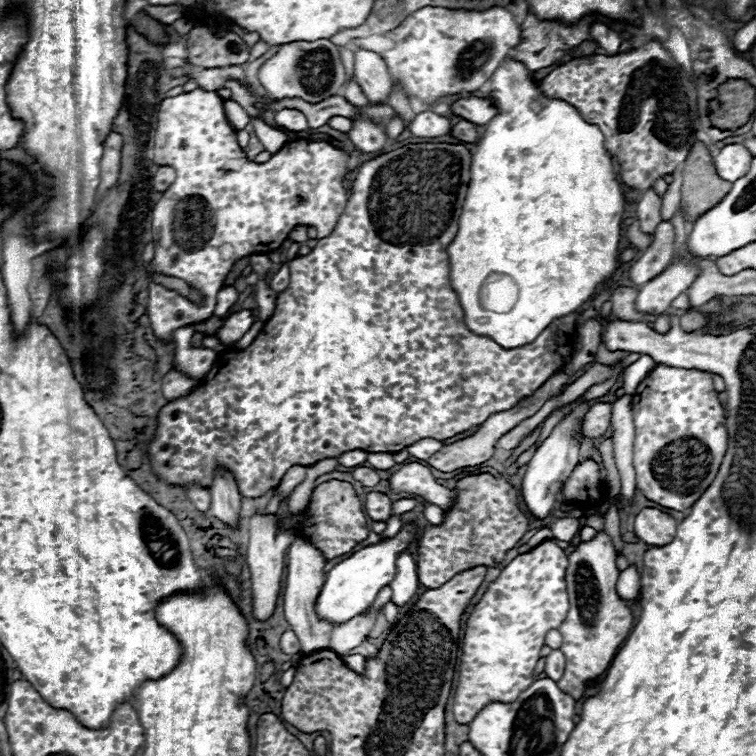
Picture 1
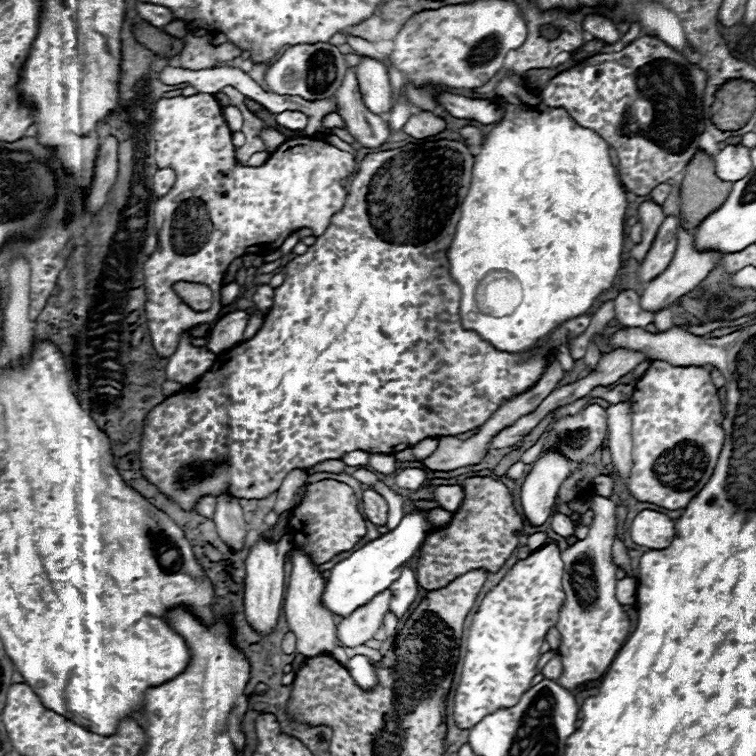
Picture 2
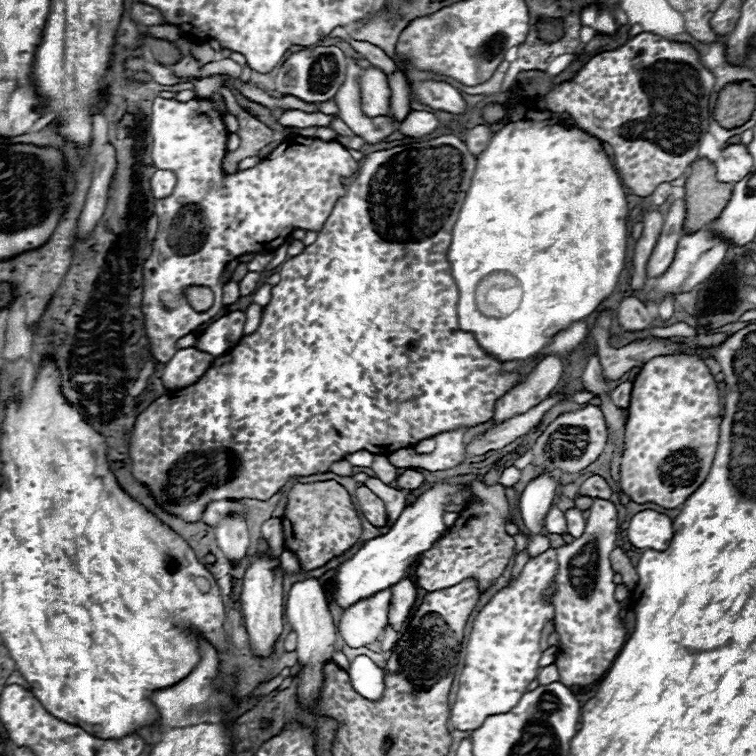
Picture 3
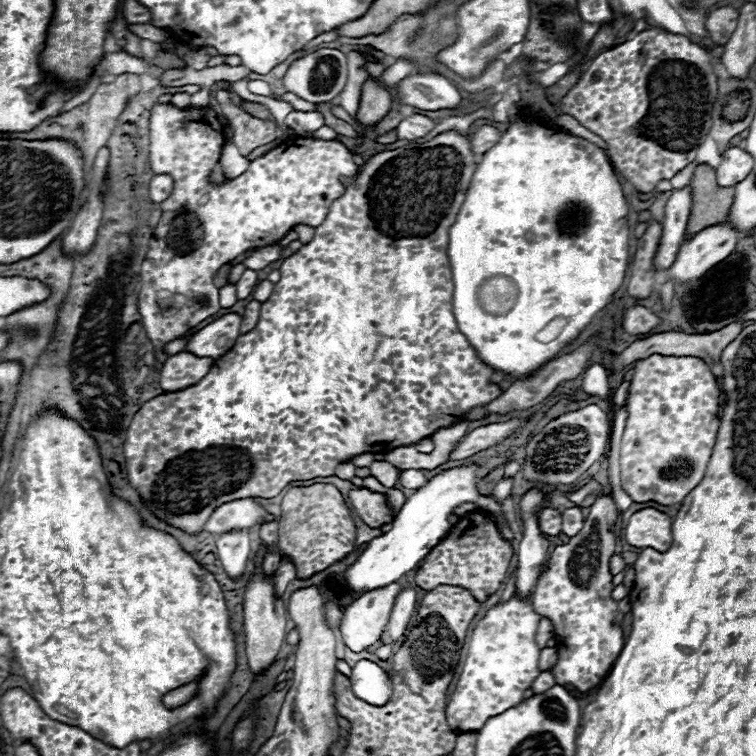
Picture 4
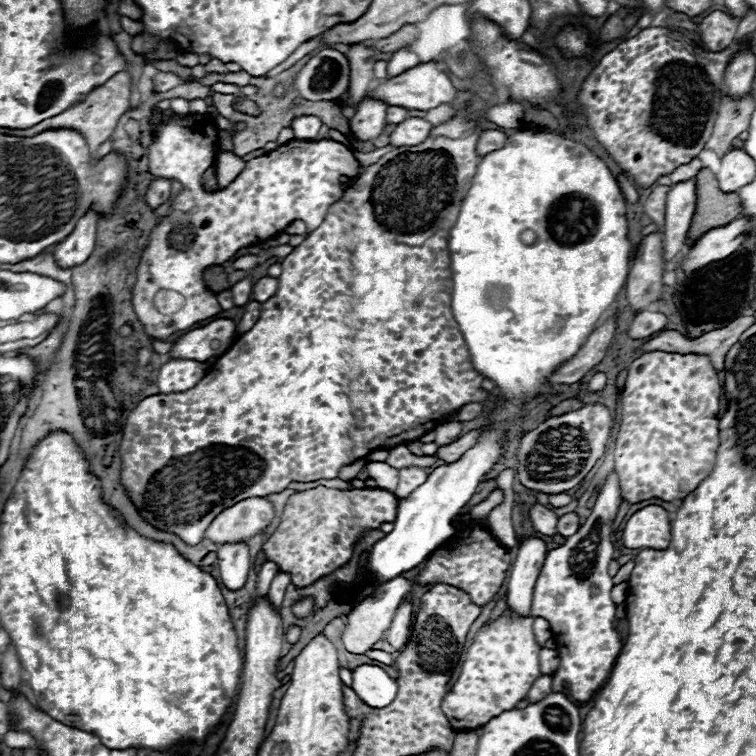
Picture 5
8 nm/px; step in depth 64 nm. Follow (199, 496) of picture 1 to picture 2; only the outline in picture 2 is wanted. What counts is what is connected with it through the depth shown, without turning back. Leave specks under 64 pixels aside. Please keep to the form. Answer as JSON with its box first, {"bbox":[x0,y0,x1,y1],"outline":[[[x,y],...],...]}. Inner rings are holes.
{"bbox":[196,496,214,518],"outline":[[[204,496],[204,498],[200,498],[200,502],[196,504],[196,512],[200,514],[200,516],[206,516],[206,518],[212,518],[212,514],[214,514],[214,498],[212,496]]]}

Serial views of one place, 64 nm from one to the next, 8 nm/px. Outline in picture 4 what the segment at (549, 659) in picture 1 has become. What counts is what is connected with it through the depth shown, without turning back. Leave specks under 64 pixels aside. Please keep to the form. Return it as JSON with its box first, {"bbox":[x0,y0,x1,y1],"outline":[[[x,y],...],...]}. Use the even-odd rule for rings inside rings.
{"bbox":[532,670,556,694],"outline":[[[544,670],[544,672],[540,672],[540,676],[534,680],[532,690],[534,690],[534,694],[538,694],[538,692],[546,692],[546,688],[552,688],[554,684],[556,684],[556,680],[554,680],[554,672],[552,672],[552,670]]]}

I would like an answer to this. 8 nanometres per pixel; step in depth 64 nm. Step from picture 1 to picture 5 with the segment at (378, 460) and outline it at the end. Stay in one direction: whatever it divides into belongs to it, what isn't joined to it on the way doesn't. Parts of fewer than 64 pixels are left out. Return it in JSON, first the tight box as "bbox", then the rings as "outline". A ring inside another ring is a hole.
{"bbox":[366,462,398,492],"outline":[[[368,462],[366,470],[368,470],[370,478],[376,480],[378,488],[390,490],[390,492],[396,490],[396,486],[398,486],[398,470],[396,468],[388,466],[386,462]]]}

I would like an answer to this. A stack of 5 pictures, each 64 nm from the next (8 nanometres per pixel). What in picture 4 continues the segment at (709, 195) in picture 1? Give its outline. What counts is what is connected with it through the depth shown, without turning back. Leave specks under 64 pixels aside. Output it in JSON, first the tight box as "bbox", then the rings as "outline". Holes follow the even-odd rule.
{"bbox":[686,164,734,236],"outline":[[[698,164],[690,180],[692,188],[692,210],[686,224],[686,234],[694,236],[696,232],[726,222],[728,210],[734,200],[734,188],[718,186],[716,172],[708,164]]]}

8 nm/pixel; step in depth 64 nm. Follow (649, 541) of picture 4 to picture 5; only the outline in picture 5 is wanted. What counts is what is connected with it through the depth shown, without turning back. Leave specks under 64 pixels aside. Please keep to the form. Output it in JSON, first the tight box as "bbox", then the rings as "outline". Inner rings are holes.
{"bbox":[624,506,670,550],"outline":[[[646,506],[630,516],[624,526],[626,548],[666,550],[670,544],[670,514],[660,506]]]}

